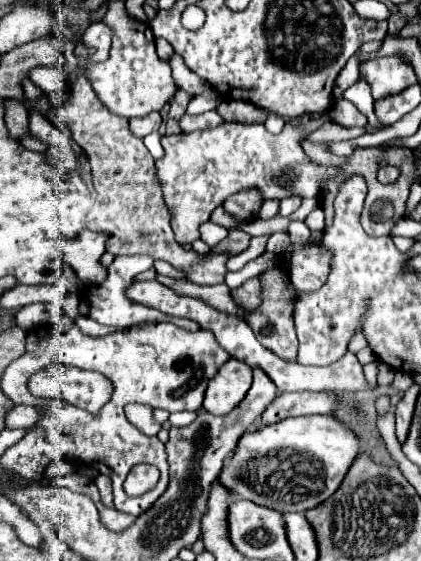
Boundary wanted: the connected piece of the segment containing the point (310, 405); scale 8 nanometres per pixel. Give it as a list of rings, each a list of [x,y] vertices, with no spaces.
[[[313,391],[279,393],[263,411],[261,423],[271,425],[285,417],[331,413],[333,407],[335,407],[335,397],[331,393],[313,393]]]

